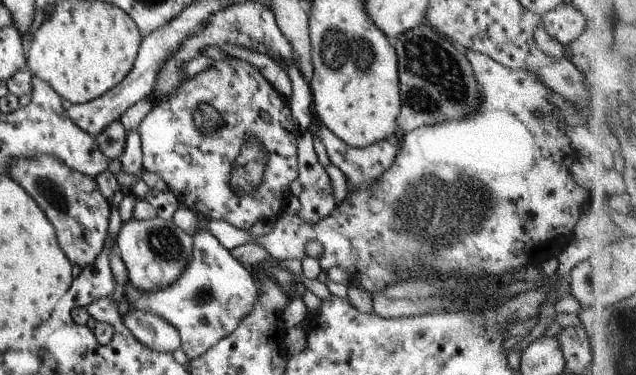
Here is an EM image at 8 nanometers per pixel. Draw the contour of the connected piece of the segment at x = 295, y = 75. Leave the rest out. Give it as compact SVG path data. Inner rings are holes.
M289 62L287 66L287 77L289 77L289 83L291 83L291 95L286 99L289 113L291 113L293 121L297 123L299 131L309 129L313 113L308 83L303 81L303 77L299 75L296 65Z

